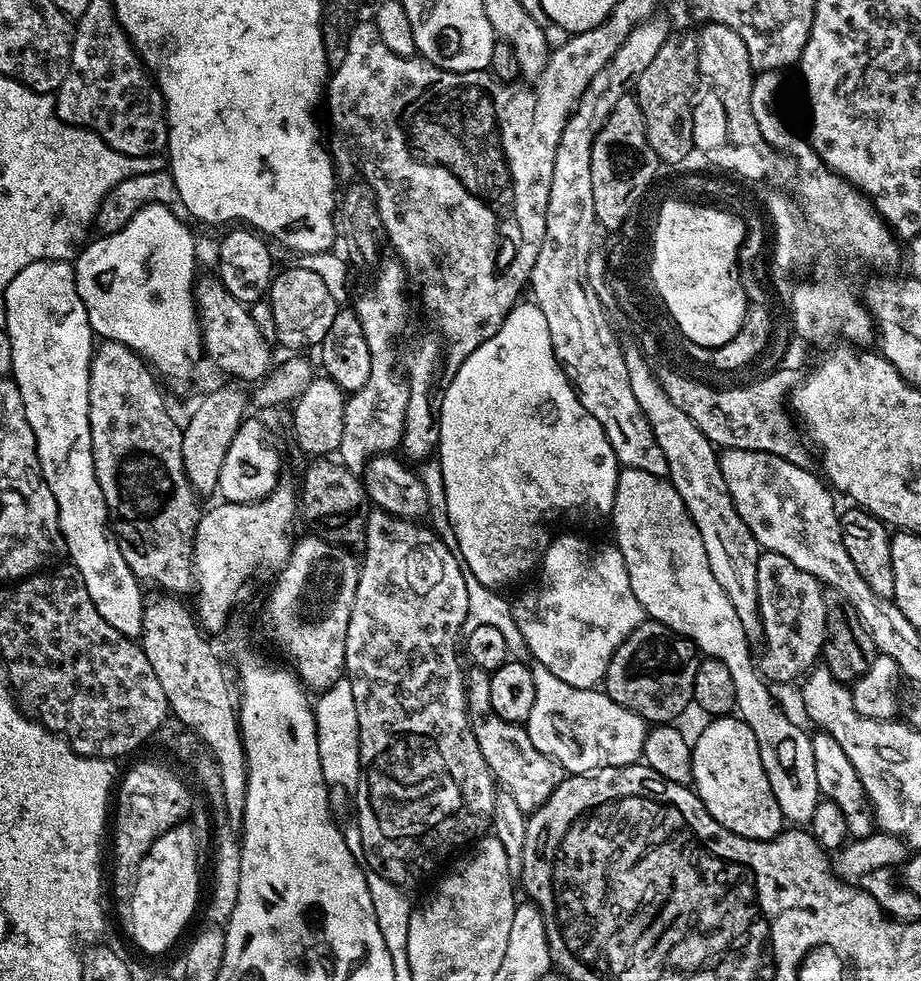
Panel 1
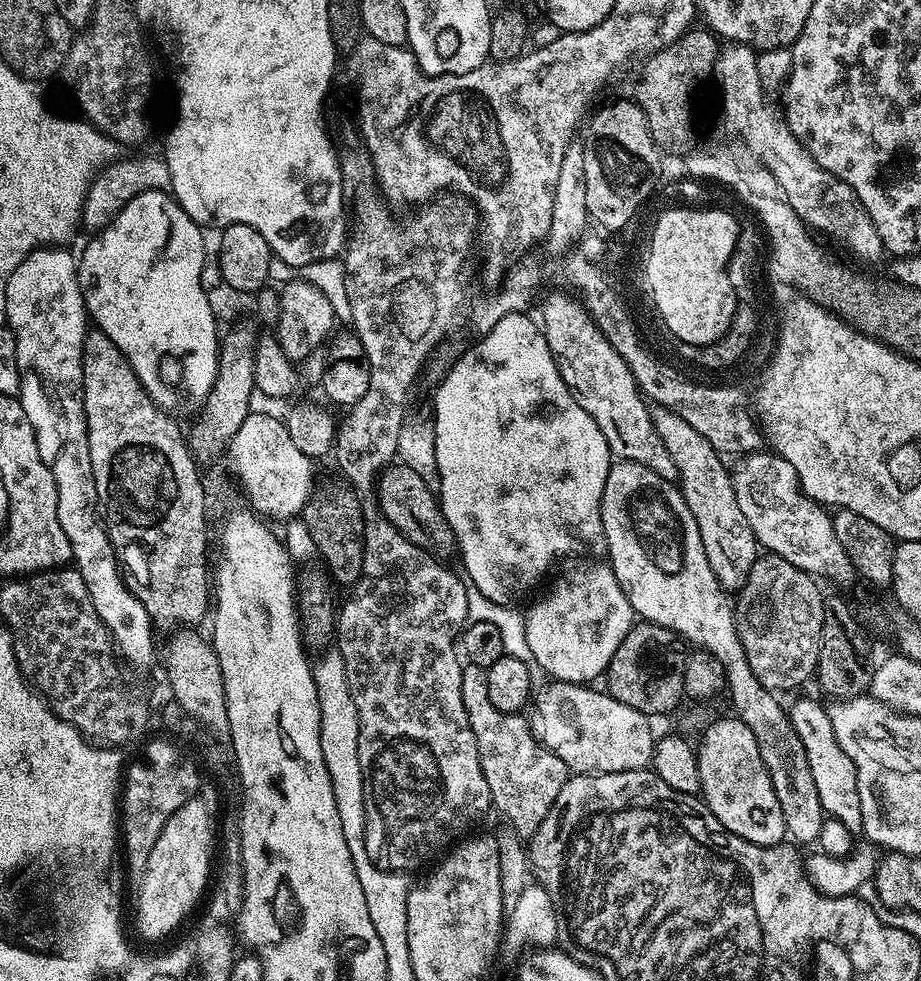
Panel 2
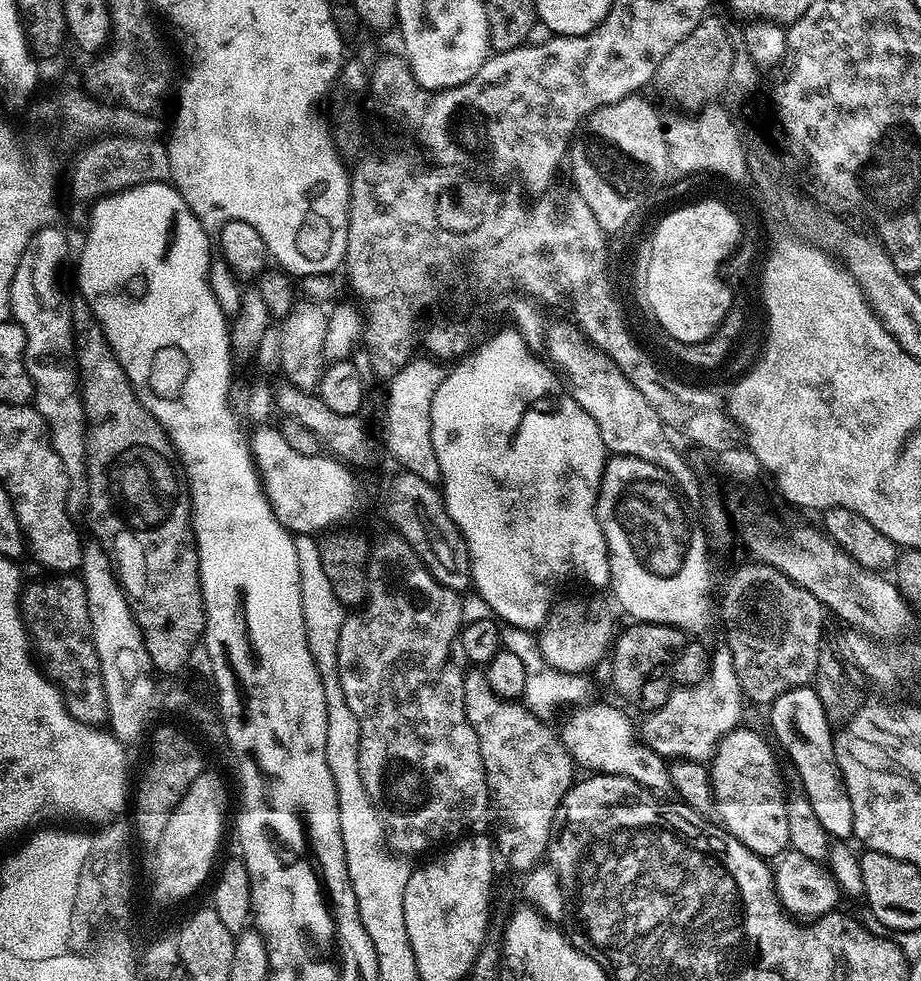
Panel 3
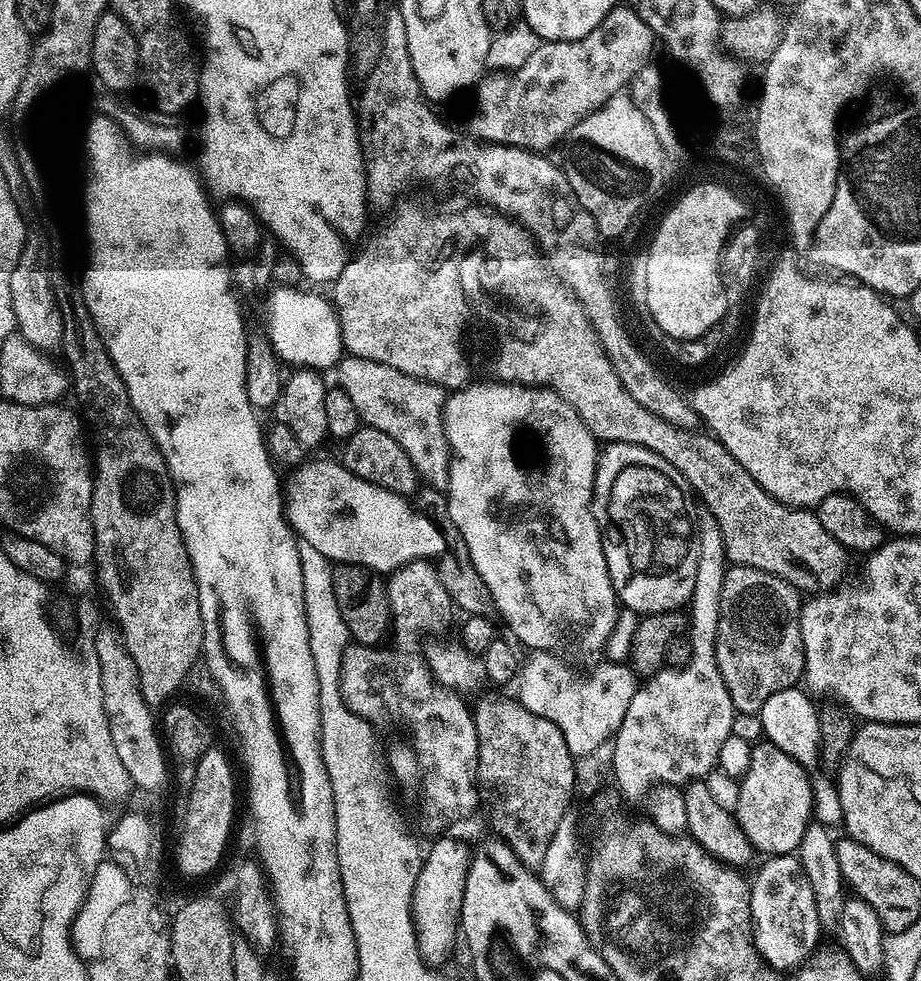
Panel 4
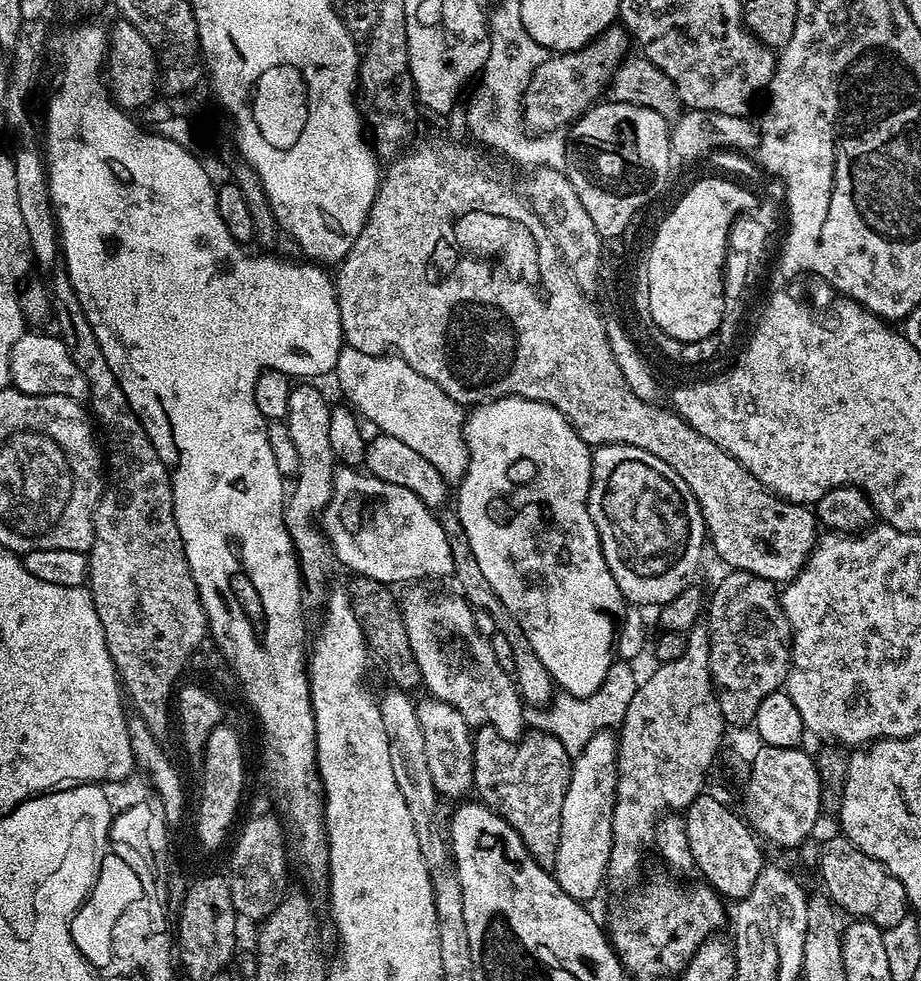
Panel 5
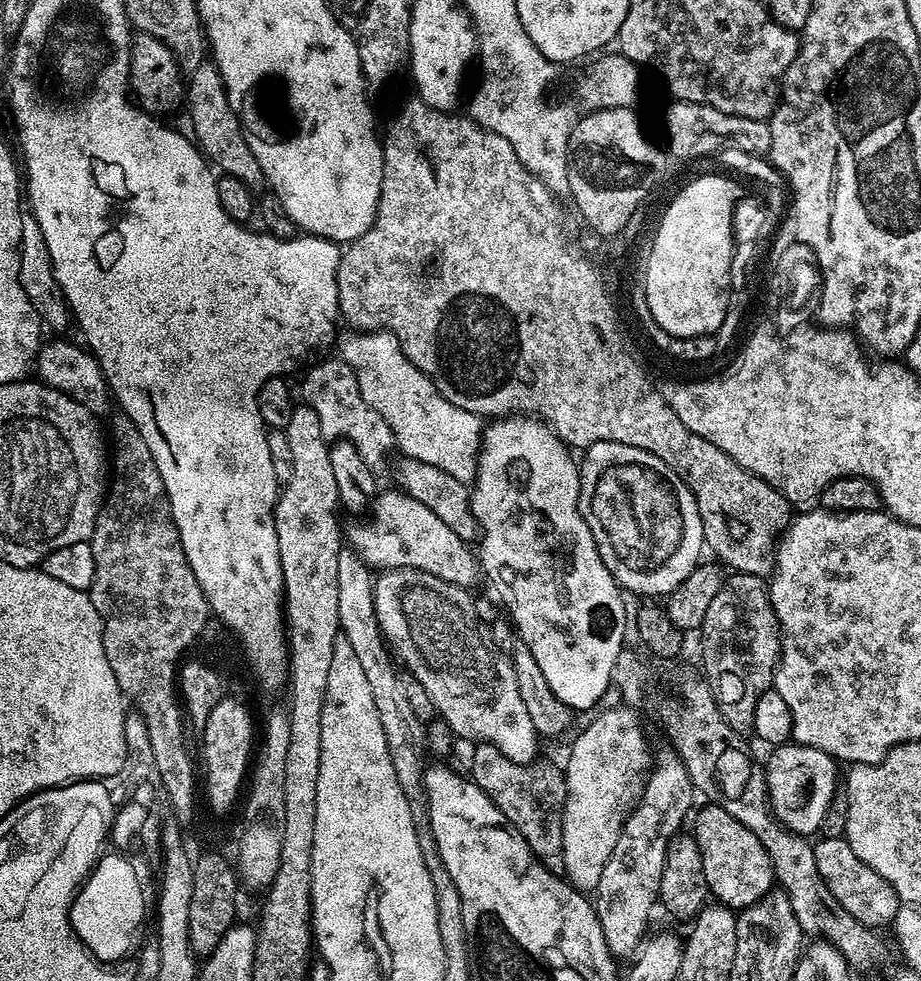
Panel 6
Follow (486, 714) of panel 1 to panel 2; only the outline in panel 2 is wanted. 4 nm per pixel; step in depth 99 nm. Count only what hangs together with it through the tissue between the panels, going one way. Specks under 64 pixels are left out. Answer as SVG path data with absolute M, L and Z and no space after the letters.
M465 663L462 667L462 706L466 706L466 718L470 718L470 730L474 730L474 742L478 742L478 758L482 762L482 774L486 774L486 786L490 786L491 807L497 808L508 819L517 837L530 838L538 826L550 814L550 806L558 798L562 786L570 779L566 762L558 758L532 733L532 725L527 715L518 712L503 712L490 702L490 693L486 690L488 669Z

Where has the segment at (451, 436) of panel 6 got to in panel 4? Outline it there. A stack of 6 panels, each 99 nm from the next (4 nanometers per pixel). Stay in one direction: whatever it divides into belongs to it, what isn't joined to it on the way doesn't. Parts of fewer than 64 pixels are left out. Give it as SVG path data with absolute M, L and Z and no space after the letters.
M345 355L338 365L339 372L339 387L350 394L361 421L367 427L382 430L382 434L390 434L414 462L417 477L427 487L447 493L450 453L444 433L445 389L357 356Z

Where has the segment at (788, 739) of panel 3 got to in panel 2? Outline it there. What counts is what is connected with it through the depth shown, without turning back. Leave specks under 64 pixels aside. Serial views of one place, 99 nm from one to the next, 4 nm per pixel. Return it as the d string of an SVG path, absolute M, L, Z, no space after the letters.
M796 700L792 708L790 704L787 713L788 722L802 742L802 750L806 752L806 762L810 762L810 775L814 777L814 786L825 813L831 819L842 822L842 826L846 826L846 830L853 834L863 833L862 802L858 802L858 778L854 762L846 758L846 750L842 750L842 746L838 746L838 738L834 738L834 726L828 717L828 708L816 700Z

